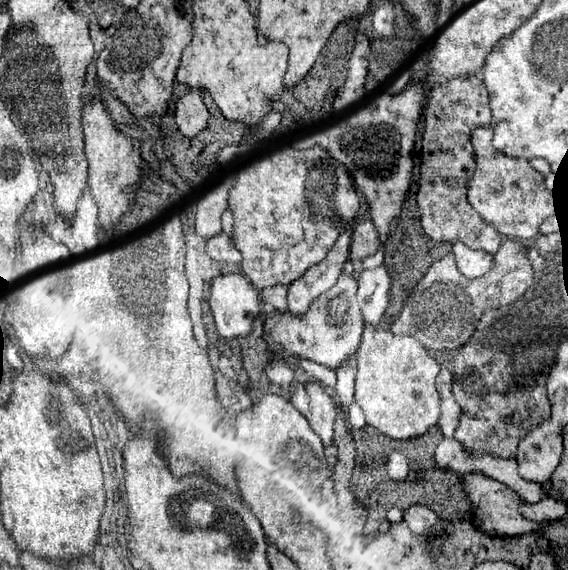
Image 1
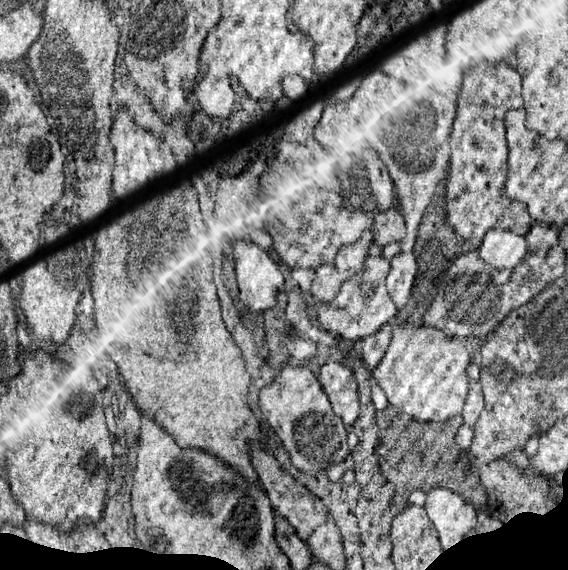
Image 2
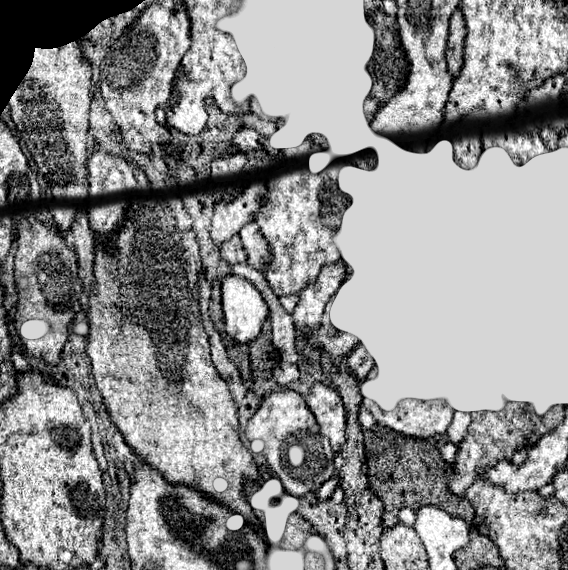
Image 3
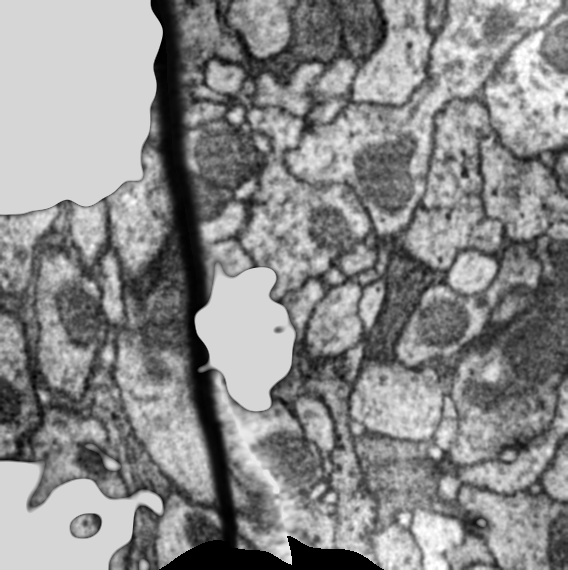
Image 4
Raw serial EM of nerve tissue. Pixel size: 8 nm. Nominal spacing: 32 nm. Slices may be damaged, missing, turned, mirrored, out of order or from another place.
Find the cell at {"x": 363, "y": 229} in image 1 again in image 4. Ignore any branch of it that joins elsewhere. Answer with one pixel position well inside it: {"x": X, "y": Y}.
{"x": 359, "y": 258}

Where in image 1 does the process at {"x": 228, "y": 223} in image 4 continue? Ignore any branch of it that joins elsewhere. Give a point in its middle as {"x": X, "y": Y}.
{"x": 208, "y": 221}

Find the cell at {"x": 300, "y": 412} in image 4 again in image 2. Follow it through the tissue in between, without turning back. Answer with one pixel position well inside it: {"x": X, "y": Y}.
{"x": 339, "y": 382}

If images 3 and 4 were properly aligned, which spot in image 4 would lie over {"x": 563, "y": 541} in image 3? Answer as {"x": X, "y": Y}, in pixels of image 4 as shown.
{"x": 556, "y": 538}

